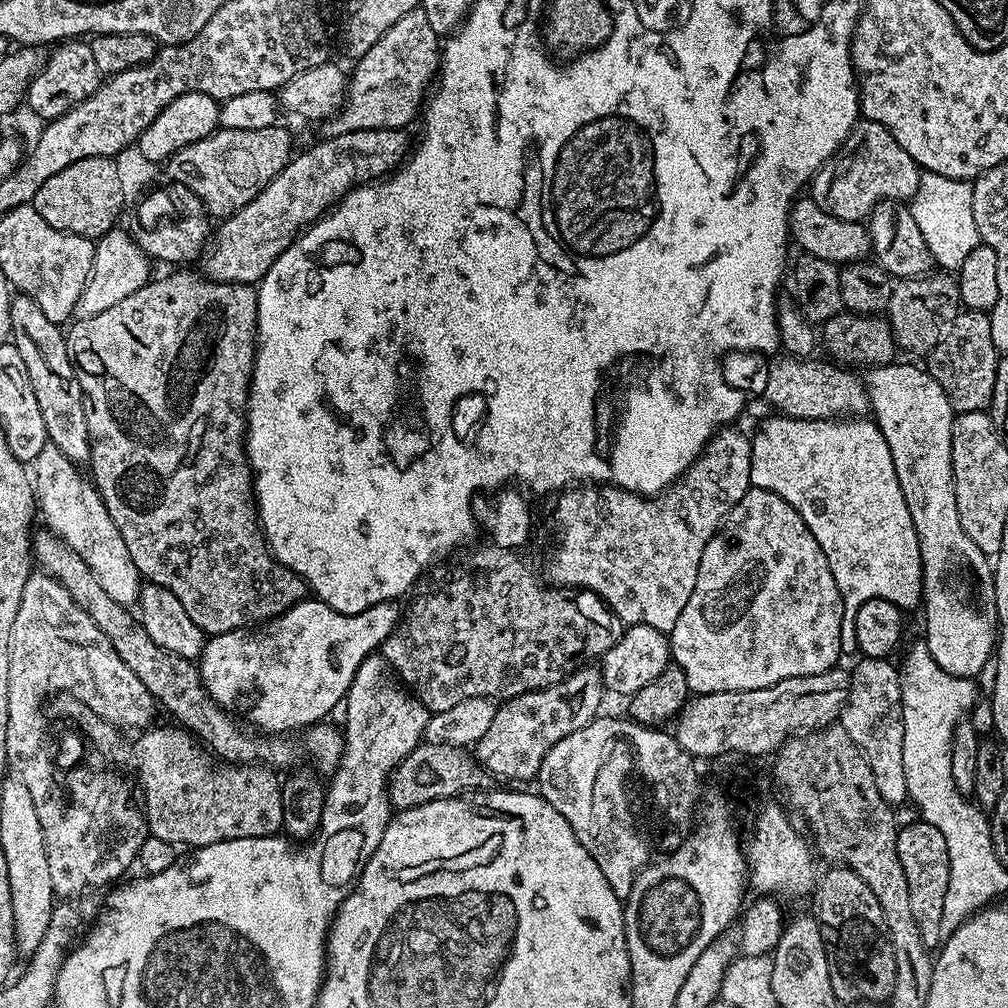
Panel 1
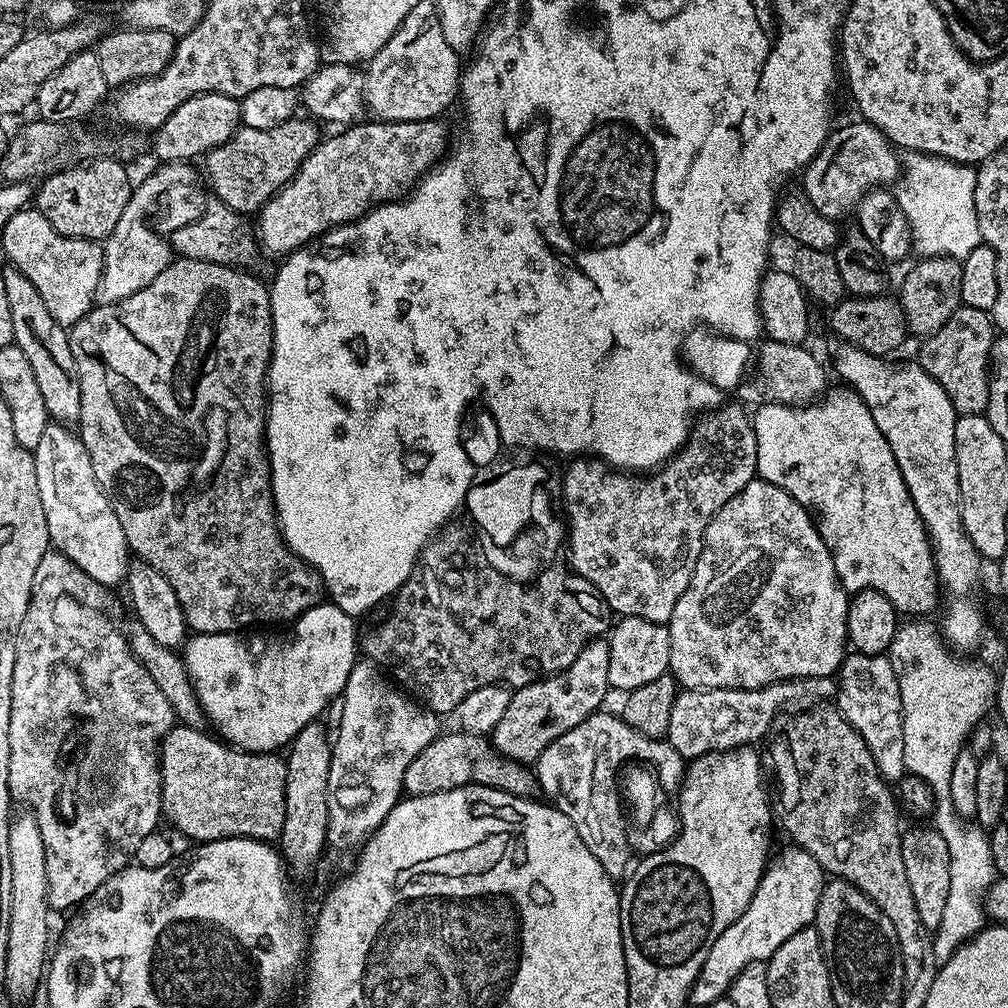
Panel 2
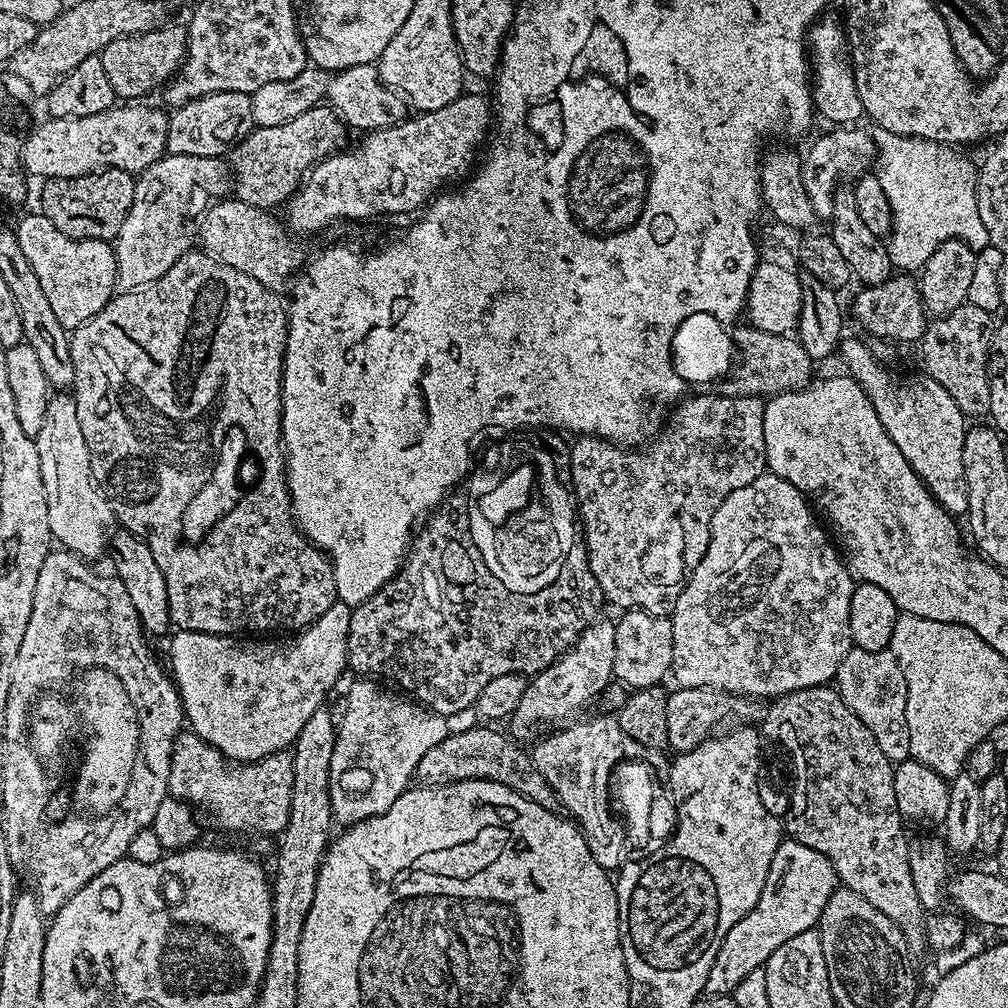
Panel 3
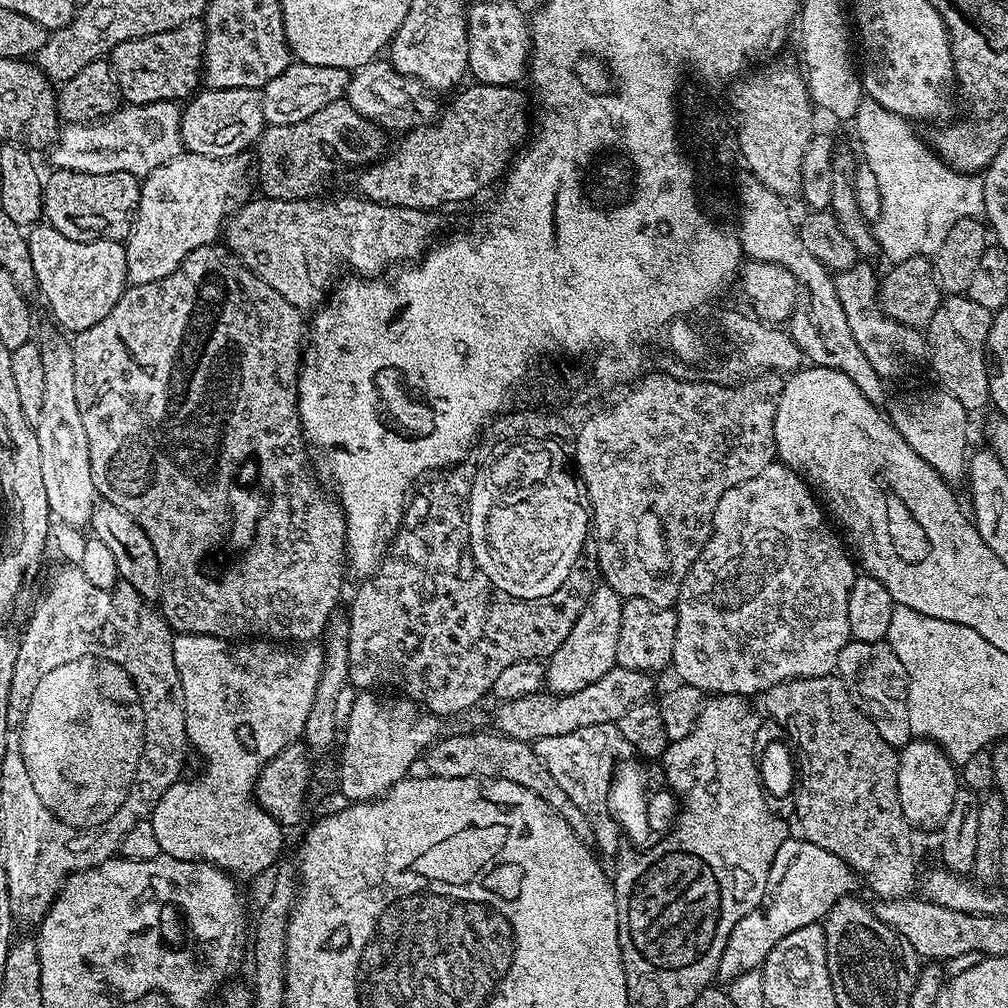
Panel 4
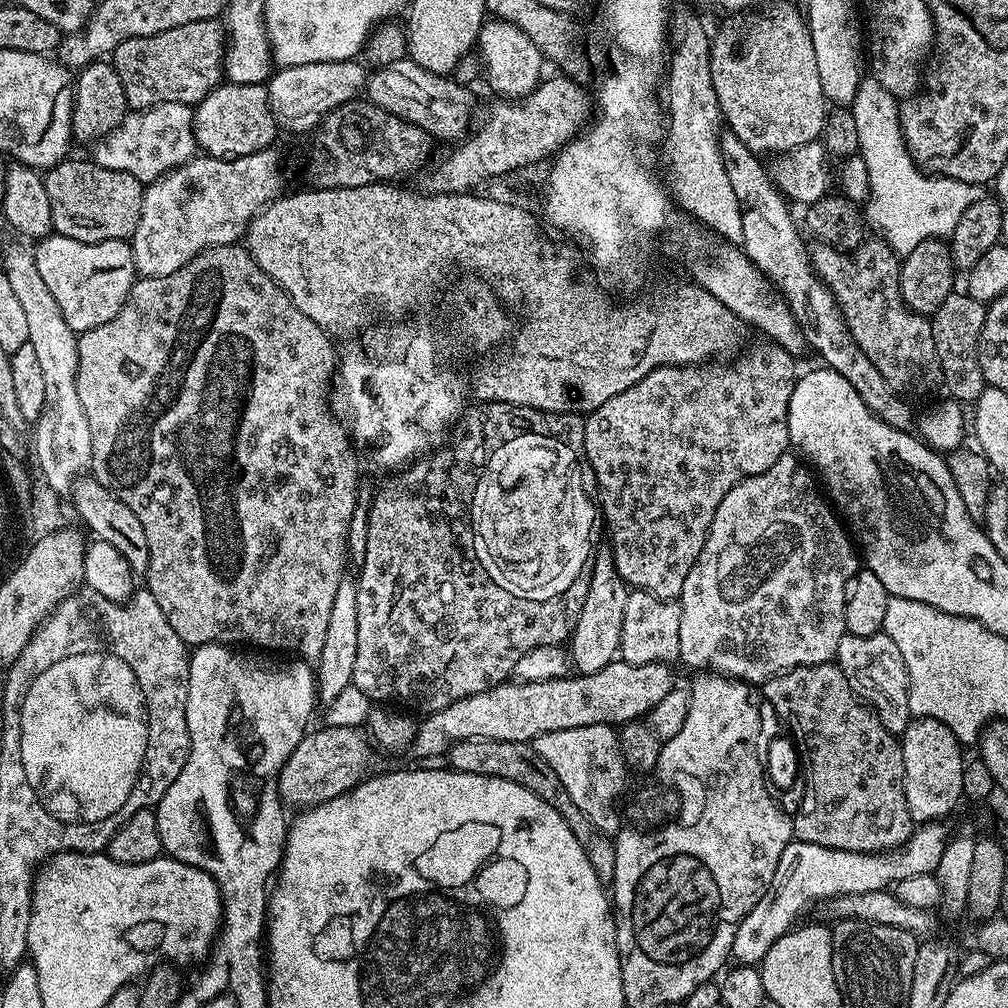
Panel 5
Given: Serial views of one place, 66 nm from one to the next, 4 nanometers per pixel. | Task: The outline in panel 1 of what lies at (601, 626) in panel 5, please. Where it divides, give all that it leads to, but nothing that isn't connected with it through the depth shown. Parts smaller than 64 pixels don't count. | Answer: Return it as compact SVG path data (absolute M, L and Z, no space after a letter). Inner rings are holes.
M585 666L548 688L503 701L496 709L494 722L490 722L480 739L484 744L484 761L480 765L497 781L535 781L540 775L542 758L546 758L566 734L574 734L574 730L582 730L582 726L596 719L604 696L603 671L596 666Z

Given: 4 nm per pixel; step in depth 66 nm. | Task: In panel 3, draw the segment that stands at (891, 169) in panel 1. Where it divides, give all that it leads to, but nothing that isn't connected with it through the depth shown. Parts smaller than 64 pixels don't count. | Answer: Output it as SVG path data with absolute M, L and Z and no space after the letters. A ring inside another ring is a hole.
M836 126L825 136L820 136L808 148L808 157L802 160L804 185L812 199L814 214L818 218L831 217L834 210L834 194L836 188L845 179L849 172L852 178L859 178L873 167L876 155L876 144L867 131L863 132L860 126Z

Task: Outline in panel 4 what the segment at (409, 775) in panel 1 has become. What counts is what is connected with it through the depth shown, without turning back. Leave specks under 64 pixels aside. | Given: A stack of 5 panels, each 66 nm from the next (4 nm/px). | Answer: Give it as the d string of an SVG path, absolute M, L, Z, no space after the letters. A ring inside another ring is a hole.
M499 730L492 732L460 732L457 736L445 735L437 739L431 748L427 749L427 771L438 778L486 778L487 780L505 780L514 782L526 790L530 790L542 802L546 802L574 830L578 839L589 846L595 845L596 835L592 823L566 798L566 790L550 778L550 770L538 758L535 747L529 741L510 738Z

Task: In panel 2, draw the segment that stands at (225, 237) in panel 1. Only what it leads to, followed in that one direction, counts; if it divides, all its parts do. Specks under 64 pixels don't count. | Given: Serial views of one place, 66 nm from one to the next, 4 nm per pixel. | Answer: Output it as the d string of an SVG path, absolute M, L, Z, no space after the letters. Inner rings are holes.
M375 118L369 119L369 124L365 122L357 122L351 126L345 127L337 136L321 139L320 143L316 145L315 150L307 156L302 162L302 166L294 174L294 178L288 184L276 189L276 192L267 202L260 208L258 219L260 221L254 224L255 231L258 233L258 244L261 249L264 248L272 256L280 256L279 258L287 257L289 252L297 252L299 248L305 247L317 238L329 232L330 229L337 224L351 224L364 216L372 208L378 204L388 204L391 200L402 200L409 192L415 188L416 184L422 179L433 166L440 163L442 157L445 155L446 149L450 144L450 132L444 129L444 120L437 118L435 120L378 120Z

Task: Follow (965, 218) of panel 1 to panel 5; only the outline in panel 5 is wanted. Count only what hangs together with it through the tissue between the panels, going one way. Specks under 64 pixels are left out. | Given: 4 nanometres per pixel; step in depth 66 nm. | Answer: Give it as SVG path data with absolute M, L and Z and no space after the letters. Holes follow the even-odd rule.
M874 78L861 79L850 107L854 114L854 123L858 126L858 155L866 162L866 174L870 174L870 190L866 201L867 227L871 231L873 228L876 231L873 233L878 234L879 239L889 244L897 254L906 254L914 250L914 246L927 240L951 237L954 226L958 226L958 218L962 218L962 214L966 214L966 210L970 210L970 206L981 199L979 183L967 184L954 178L933 176L916 165L902 134L897 97L892 96L886 86L882 86Z

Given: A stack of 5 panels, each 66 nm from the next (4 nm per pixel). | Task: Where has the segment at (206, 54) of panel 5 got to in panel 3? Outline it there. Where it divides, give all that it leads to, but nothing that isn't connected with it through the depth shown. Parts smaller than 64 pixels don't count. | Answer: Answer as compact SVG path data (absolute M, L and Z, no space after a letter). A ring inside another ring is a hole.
M183 23L155 28L137 36L114 38L110 46L100 51L102 67L106 69L106 79L114 86L114 94L121 101L136 102L148 98L152 91L163 89L164 85L180 71L188 54L188 30Z

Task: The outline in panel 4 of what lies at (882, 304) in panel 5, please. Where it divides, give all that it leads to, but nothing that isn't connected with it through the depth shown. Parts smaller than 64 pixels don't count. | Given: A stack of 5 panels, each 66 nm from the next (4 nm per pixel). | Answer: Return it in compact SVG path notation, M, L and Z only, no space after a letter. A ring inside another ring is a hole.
M858 262L845 272L835 273L836 293L846 310L846 322L854 334L854 342L862 346L862 354L870 358L870 366L878 370L885 381L891 382L904 376L920 359L926 356L926 336L921 329L900 324L884 315L878 299L878 272L871 268L871 263Z

